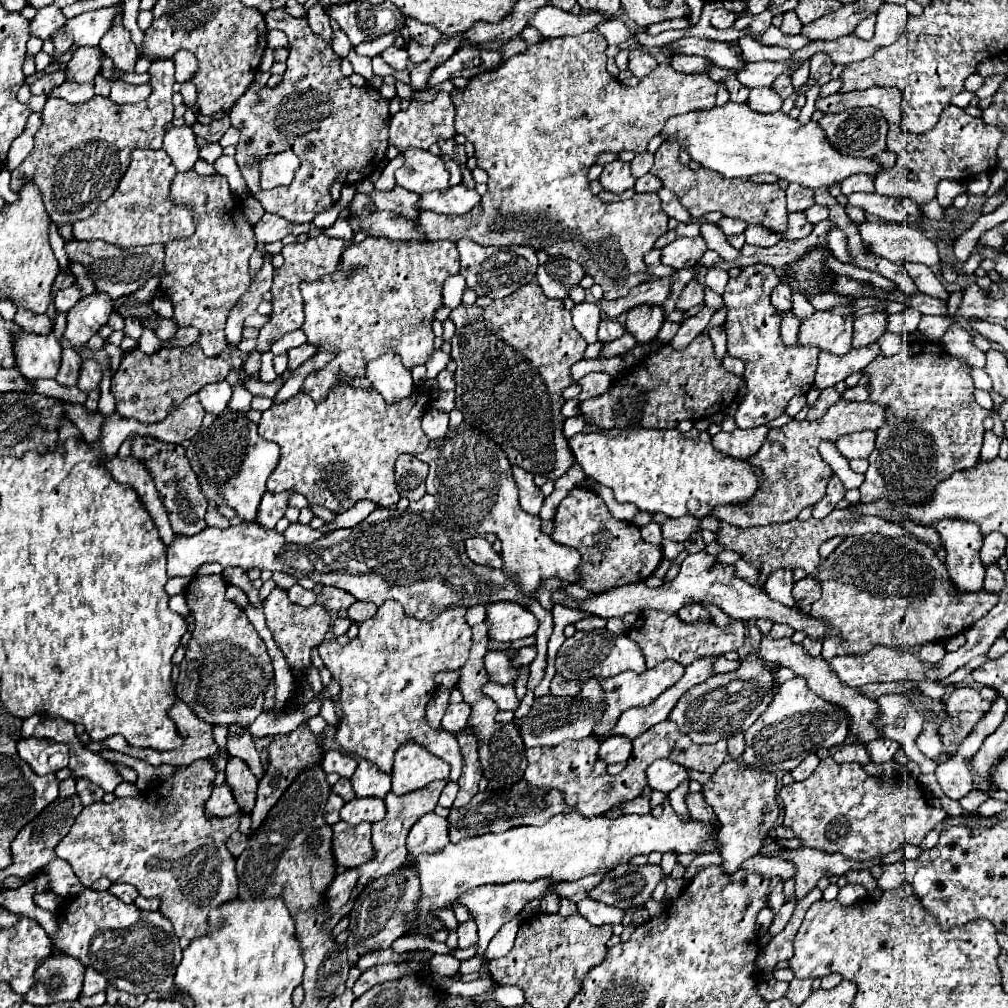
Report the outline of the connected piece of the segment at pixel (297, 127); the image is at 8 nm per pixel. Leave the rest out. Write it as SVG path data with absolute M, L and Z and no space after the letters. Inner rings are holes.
M279 7L265 15L265 23L267 23L267 29L279 29L287 33L291 41L287 71L283 75L283 81L277 87L251 85L247 93L243 93L243 97L239 97L239 101L231 107L229 111L231 123L233 127L241 131L235 159L243 171L243 177L247 181L251 195L263 203L265 211L285 217L293 223L311 223L317 213L331 207L329 185L335 179L343 181L345 185L361 183L385 159L385 153L389 147L389 119L391 119L389 99L381 97L381 93L371 85L353 87L349 77L341 73L341 67L339 67L341 57L331 49L327 41L323 41L319 35L311 31L307 19L295 19L285 11L285 7ZM287 149L291 149L301 161L301 167L297 169L293 183L289 187L263 191L259 187L259 167L255 163L255 157L263 159L271 153L279 153Z

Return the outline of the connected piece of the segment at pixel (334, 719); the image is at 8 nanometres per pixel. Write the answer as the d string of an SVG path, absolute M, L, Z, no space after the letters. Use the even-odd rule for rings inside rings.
M319 699L323 705L321 705L321 715L327 717L327 721L331 725L338 725L340 723L340 718L336 715L336 708L333 705L331 699Z

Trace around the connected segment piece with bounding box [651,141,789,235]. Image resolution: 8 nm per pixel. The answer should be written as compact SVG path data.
M665 141L657 153L655 163L651 167L651 175L661 179L663 187L673 191L681 205L691 213L693 219L701 219L703 215L711 211L721 211L727 217L743 219L745 223L757 223L767 229L773 229L783 235L783 229L787 229L787 207L785 207L785 191L779 185L767 185L767 183L755 183L751 179L725 179L721 173L715 173L711 169L691 169L679 161L679 143L677 141Z

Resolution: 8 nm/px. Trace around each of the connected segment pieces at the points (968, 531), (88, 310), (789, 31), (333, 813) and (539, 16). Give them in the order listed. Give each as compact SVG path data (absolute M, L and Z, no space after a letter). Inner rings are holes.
M943 519L931 525L947 549L947 571L951 581L965 591L983 589L985 567L979 559L983 533L979 525L963 519Z
M91 293L75 305L67 313L67 331L65 339L71 341L71 345L79 347L85 345L107 321L109 315L113 313L113 299L109 299L103 293Z
M787 13L787 15L783 17L781 31L783 31L785 35L799 35L799 33L801 33L801 29L803 29L803 25L801 25L801 21L797 19L797 15L795 15L795 13Z
M335 793L329 795L329 825L335 825L335 823L341 821L339 811L341 811L343 805L345 805L345 801L339 795L335 795Z
M543 7L531 17L531 27L539 29L547 39L551 37L563 37L563 35L581 35L587 31L597 31L597 25L603 21L609 21L611 15L589 11L581 15L573 15L567 11L561 11L557 7Z

